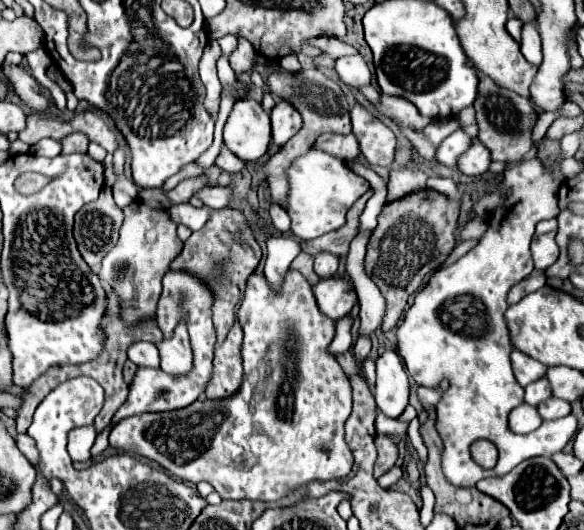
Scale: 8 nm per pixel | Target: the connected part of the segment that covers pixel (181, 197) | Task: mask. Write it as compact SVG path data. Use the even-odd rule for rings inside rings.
M205 175L183 180L168 192L171 205L189 202L194 193L206 185L209 185L209 179Z

